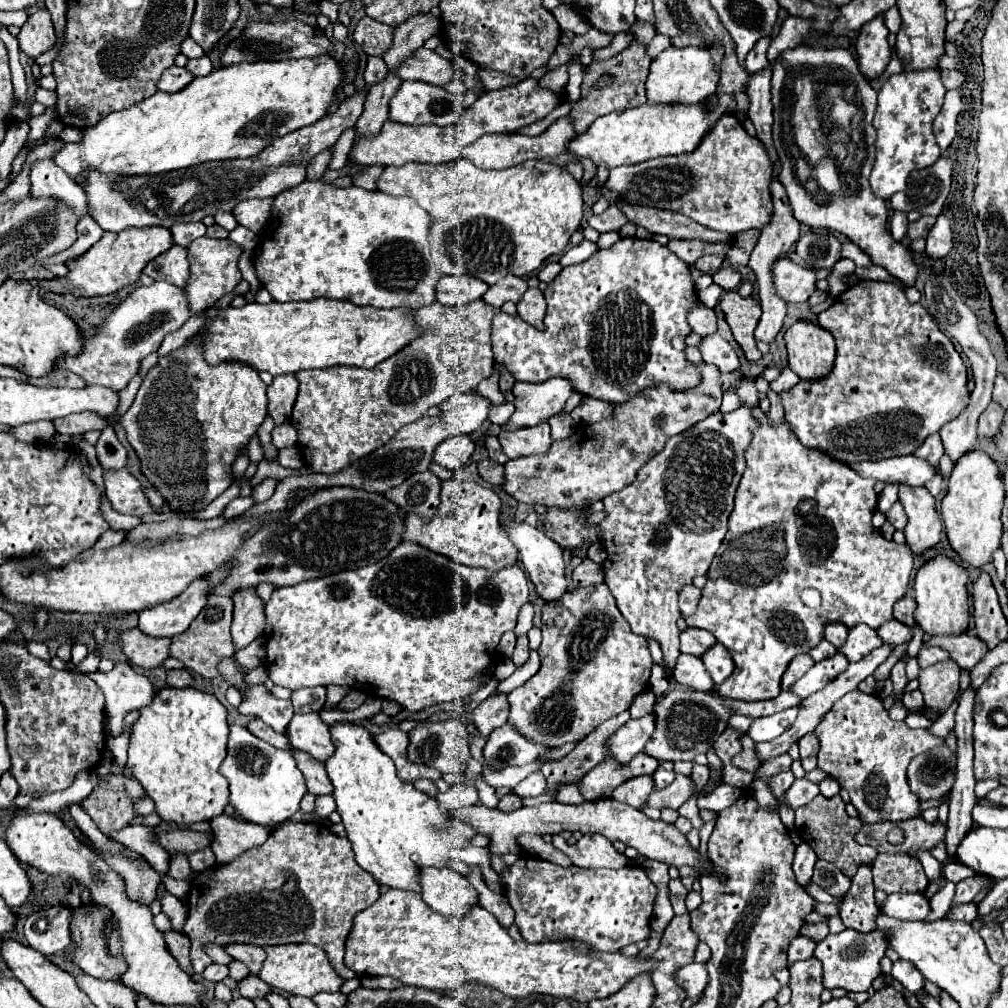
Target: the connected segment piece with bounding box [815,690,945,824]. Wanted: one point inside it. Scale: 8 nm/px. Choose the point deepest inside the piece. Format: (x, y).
(866, 752)

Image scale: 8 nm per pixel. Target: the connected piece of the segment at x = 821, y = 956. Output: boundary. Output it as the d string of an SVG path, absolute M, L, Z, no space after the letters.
M843 930L839 934L829 934L825 940L821 940L813 952L813 958L817 958L823 966L823 986L843 988L847 992L867 992L871 988L871 982L881 974L879 960L885 956L889 948L887 934L883 930L873 930L869 934Z

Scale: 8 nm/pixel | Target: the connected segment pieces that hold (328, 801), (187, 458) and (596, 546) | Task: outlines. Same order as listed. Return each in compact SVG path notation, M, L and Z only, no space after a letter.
M331 794L317 798L317 806L315 806L315 814L317 814L317 816L327 818L333 810L335 810L335 800L333 800Z
M191 336L187 340L187 344L183 348L179 348L177 352L173 352L171 356L167 358L159 358L159 364L147 374L147 378L143 380L141 388L139 388L139 394L133 402L133 406L121 416L121 422L123 422L123 428L127 430L127 440L129 444L135 448L137 456L139 456L139 462L141 462L141 474L157 488L157 492L165 498L165 504L169 506L171 512L181 512L189 518L195 518L191 514L195 512L201 512L207 508L209 502L213 502L219 494L223 494L231 484L233 484L233 472L231 472L231 466L233 462L237 460L237 456L247 448L249 440L257 434L259 426L263 424L267 416L267 386L261 382L259 374L253 372L253 368L245 368L241 364L219 364L217 368L209 368L205 364L205 360L201 360L201 336Z
M599 542L592 544L587 552L587 556L589 559L597 562L599 564L603 563L607 559L607 553Z

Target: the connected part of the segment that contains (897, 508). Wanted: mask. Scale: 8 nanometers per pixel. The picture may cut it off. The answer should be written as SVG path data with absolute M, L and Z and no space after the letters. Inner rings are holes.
M901 502L893 504L893 506L885 512L885 516L887 516L887 520L889 520L897 530L903 530L905 524L907 524L907 516L905 516L905 510L903 510Z

